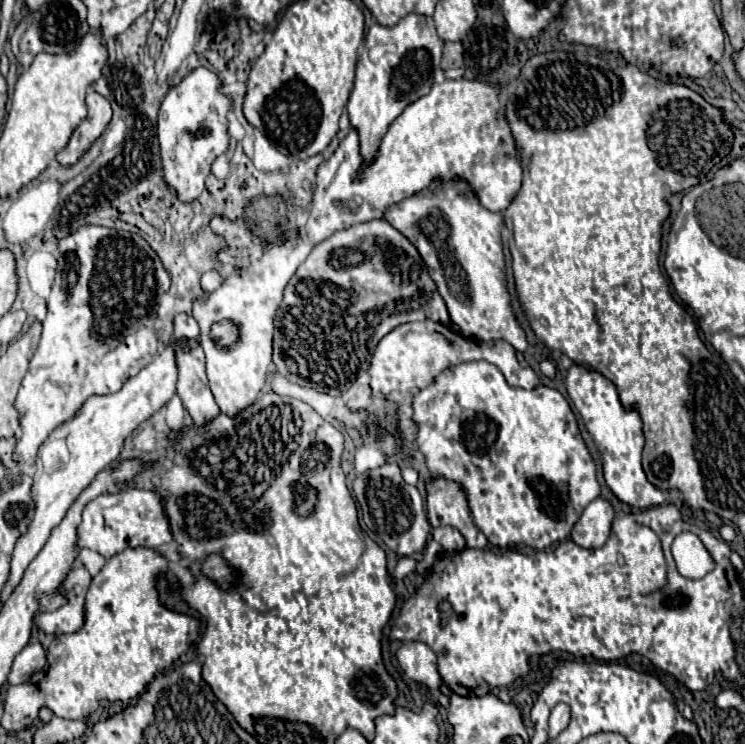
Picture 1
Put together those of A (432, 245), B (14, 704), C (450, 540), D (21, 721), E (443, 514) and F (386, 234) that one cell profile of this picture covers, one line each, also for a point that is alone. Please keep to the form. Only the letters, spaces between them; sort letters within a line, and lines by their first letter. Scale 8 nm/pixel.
A
B D
C
E
F

